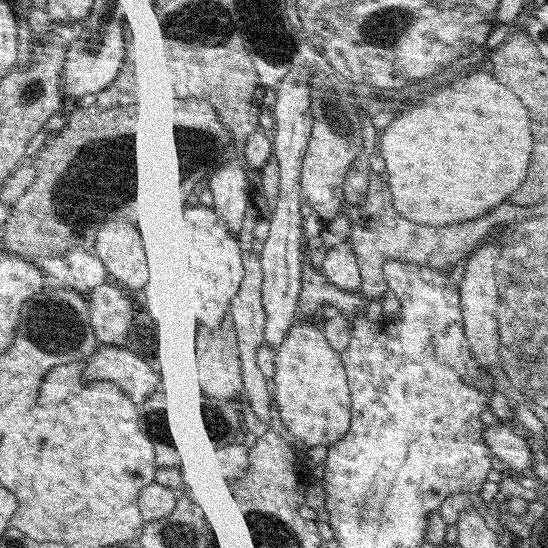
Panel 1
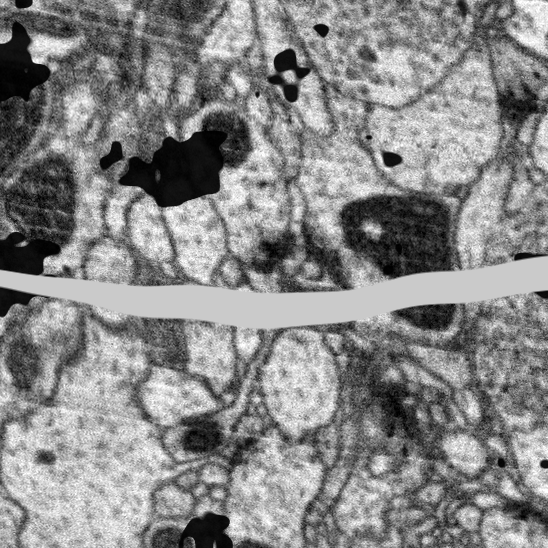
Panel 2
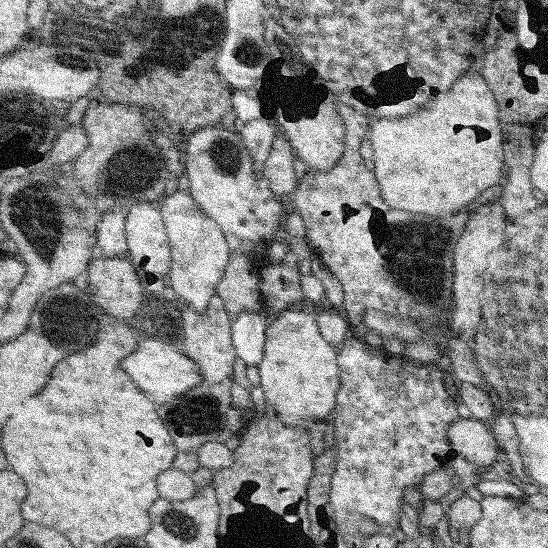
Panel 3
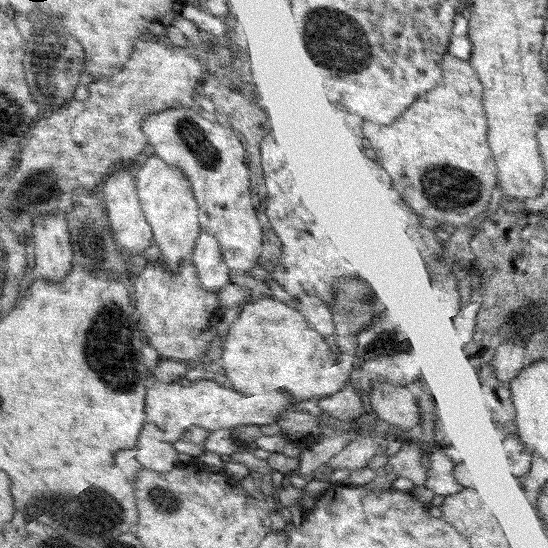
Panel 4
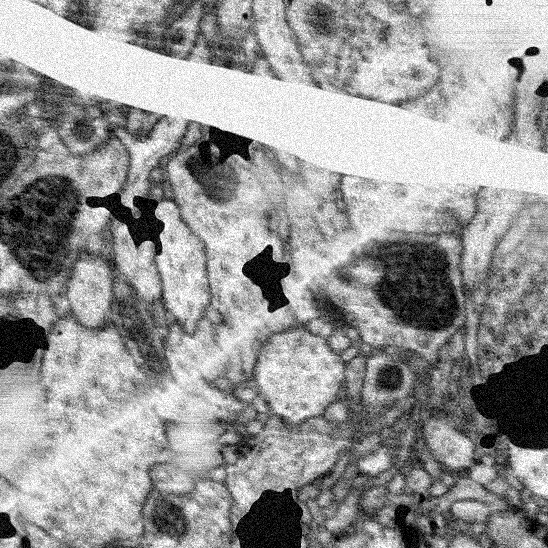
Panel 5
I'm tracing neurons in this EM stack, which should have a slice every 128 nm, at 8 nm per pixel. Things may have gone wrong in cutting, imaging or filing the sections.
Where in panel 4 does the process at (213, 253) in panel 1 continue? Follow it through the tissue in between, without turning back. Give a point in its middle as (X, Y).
(167, 196)

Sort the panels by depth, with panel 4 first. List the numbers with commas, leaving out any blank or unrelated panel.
4, 5, 2, 3, 1

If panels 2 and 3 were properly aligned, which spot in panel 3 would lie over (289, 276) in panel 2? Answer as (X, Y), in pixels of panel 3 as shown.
(289, 291)

